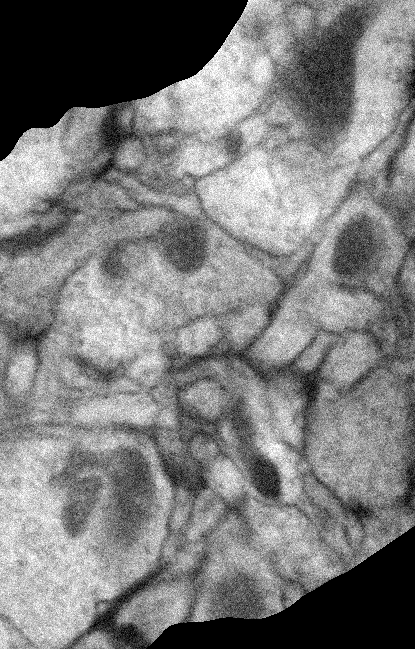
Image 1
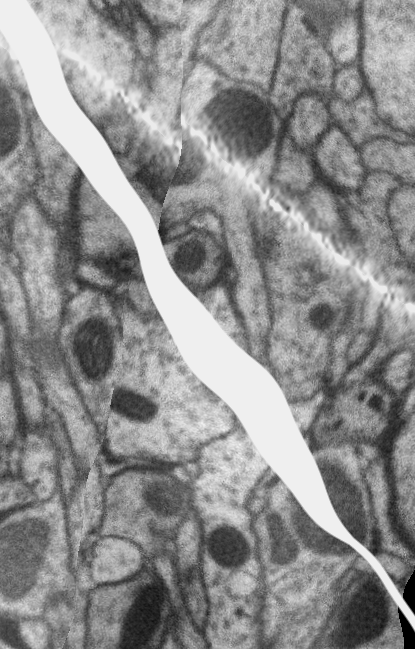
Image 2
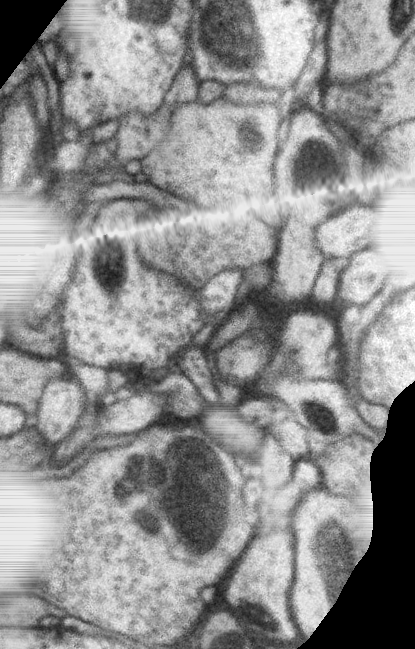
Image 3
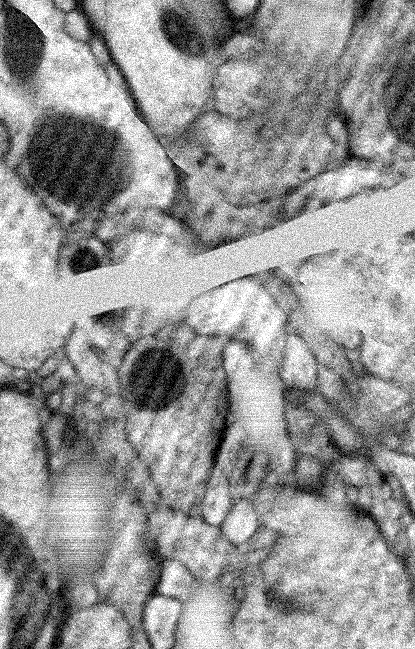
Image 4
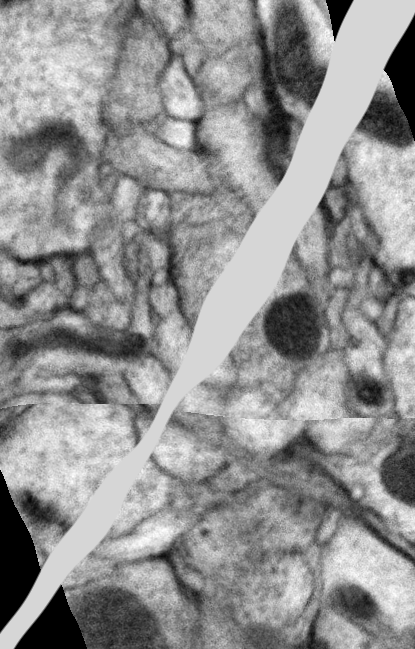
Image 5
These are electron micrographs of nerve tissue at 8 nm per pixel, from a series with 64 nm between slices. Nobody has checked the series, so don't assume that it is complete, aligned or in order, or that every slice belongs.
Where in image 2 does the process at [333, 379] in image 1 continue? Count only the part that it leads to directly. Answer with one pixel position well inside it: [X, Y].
[338, 162]

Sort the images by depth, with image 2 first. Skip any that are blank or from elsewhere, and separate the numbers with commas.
2, 3, 1, 5, 4

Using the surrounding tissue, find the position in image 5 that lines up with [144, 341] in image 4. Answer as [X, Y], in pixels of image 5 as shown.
[316, 364]

